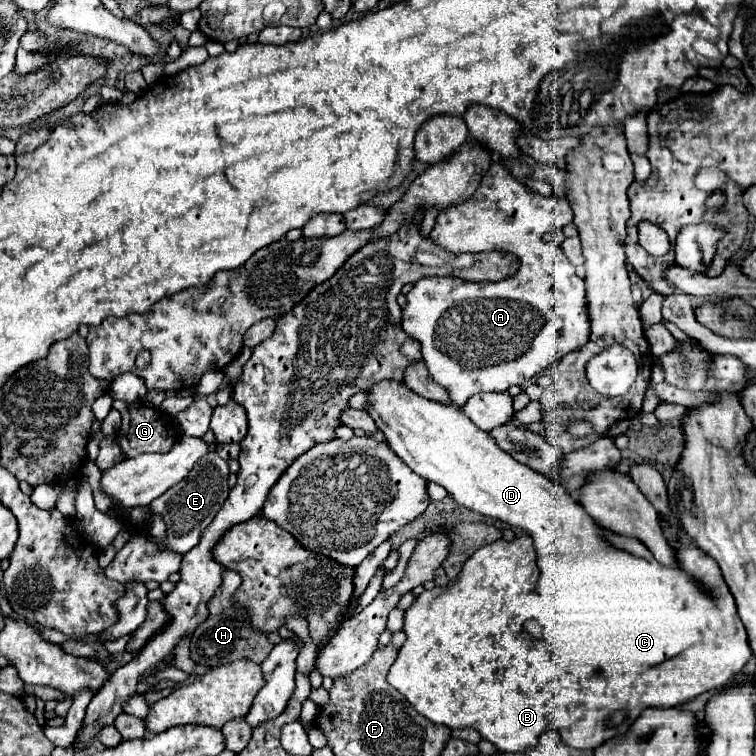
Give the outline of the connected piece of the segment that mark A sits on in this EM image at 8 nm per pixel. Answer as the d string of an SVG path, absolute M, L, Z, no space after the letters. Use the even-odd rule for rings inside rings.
M493 162L487 170L487 174L483 176L479 188L475 190L475 194L471 196L471 200L467 200L465 204L459 204L459 208L451 208L451 212L443 212L443 216L437 216L437 222L431 230L431 240L447 250L447 252L453 252L453 254L465 254L465 252L471 252L471 254L477 254L477 252L491 252L491 250L499 250L499 252L507 252L511 256L515 256L519 260L519 270L507 278L507 280L501 280L501 282L481 282L481 284L475 284L475 282L463 282L463 280L451 280L451 278L423 278L419 282L415 282L413 290L407 294L407 306L403 308L403 330L419 340L423 344L421 352L423 352L423 360L429 368L429 374L431 378L441 384L443 388L449 390L451 394L451 400L459 406L463 406L473 394L477 392L505 392L509 386L513 384L525 384L531 376L543 372L547 366L551 366L555 360L561 360L567 352L573 352L575 348L583 346L587 342L587 336L589 336L589 320L587 320L587 306L585 306L585 282L583 278L577 276L573 264L567 260L567 256L563 254L561 250L561 242L565 240L563 236L563 226L569 224L573 220L573 210L569 206L567 200L559 200L555 196L541 196L537 192L533 192L531 188L527 188L523 182L515 180L513 174L505 168L505 164L501 162ZM543 234L553 234L553 240L547 242L543 240Z

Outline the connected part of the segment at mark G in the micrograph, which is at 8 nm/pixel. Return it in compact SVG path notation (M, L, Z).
M113 400L113 408L121 412L121 430L117 434L125 456L143 452L169 452L177 440L177 428L167 412L149 408L143 402L127 404Z

